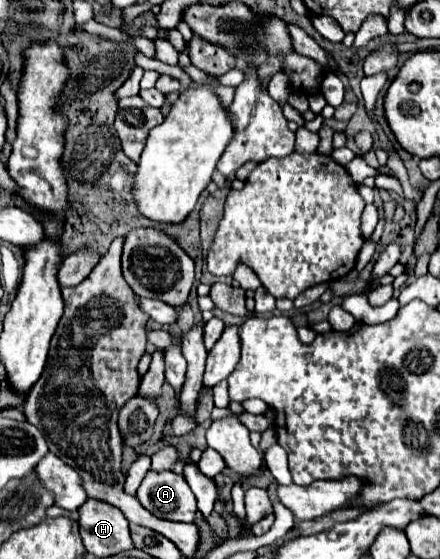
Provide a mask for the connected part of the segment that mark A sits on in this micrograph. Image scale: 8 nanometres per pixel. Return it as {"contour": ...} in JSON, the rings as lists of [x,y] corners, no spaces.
{"contour":[[[149,470],[149,474],[145,476],[145,480],[141,482],[141,486],[137,490],[137,500],[151,514],[155,514],[157,518],[165,518],[165,520],[193,522],[195,514],[197,514],[195,496],[193,496],[191,488],[187,486],[187,482],[183,482],[183,476],[175,474],[175,472],[159,472],[159,474],[155,474],[153,470]]]}

